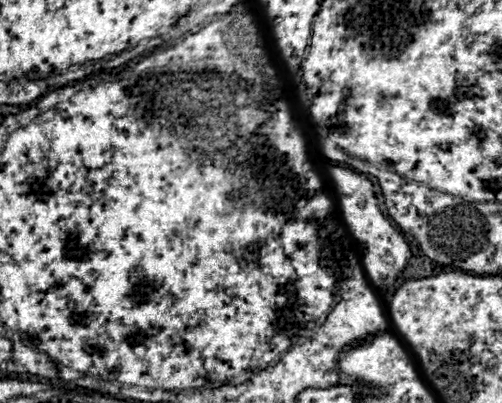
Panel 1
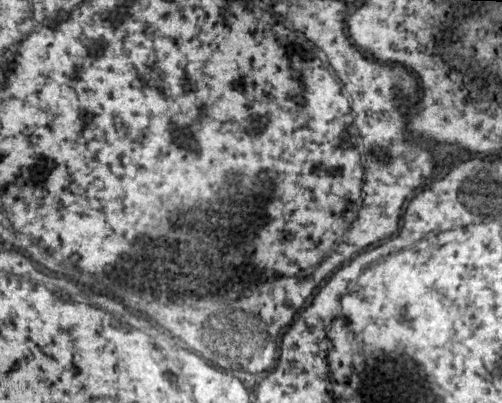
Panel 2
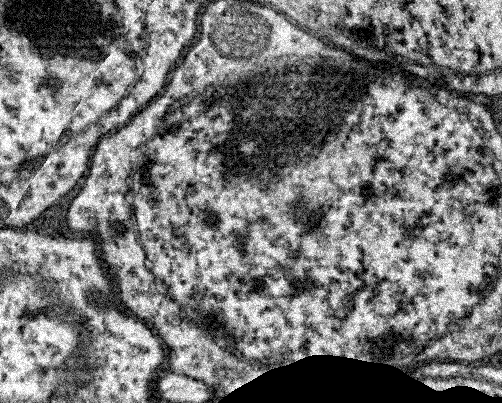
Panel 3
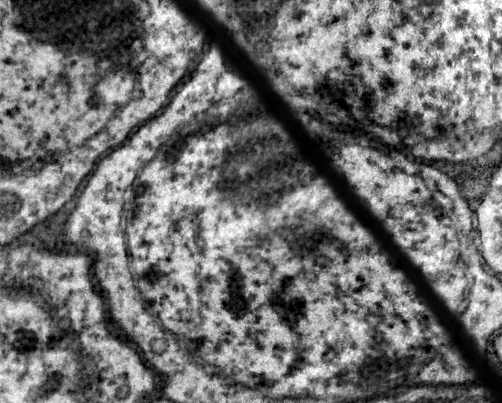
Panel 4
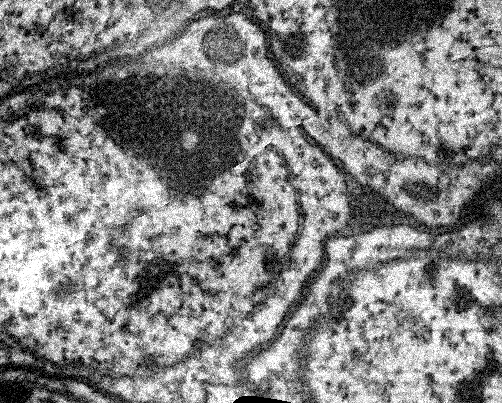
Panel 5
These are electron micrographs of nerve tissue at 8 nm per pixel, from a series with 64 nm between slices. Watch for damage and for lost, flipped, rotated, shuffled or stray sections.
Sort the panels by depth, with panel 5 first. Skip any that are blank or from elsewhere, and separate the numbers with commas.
5, 4, 3, 2, 1

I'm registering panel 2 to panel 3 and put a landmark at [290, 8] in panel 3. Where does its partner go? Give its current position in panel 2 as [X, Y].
[184, 353]

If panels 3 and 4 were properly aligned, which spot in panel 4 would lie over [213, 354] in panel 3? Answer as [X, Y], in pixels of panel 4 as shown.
[199, 380]

